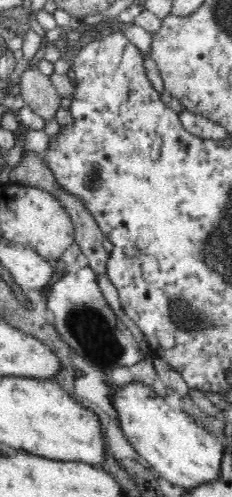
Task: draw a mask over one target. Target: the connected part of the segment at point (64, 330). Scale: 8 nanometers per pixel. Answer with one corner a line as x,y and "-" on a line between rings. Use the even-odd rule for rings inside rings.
92,267
70,268
64,278
50,286
47,305
55,316
54,329
64,342
97,368
110,372
117,366
131,367
144,358
134,334
119,321
102,296

